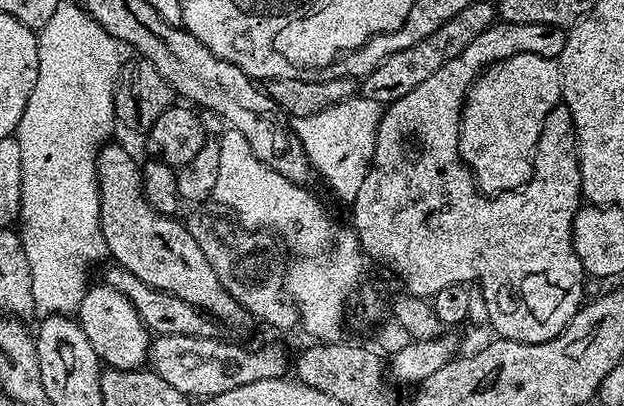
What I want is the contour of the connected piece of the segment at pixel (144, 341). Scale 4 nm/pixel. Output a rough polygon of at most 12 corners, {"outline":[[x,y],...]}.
{"outline":[[104,282],[75,313],[102,365],[140,368],[151,333]]}

